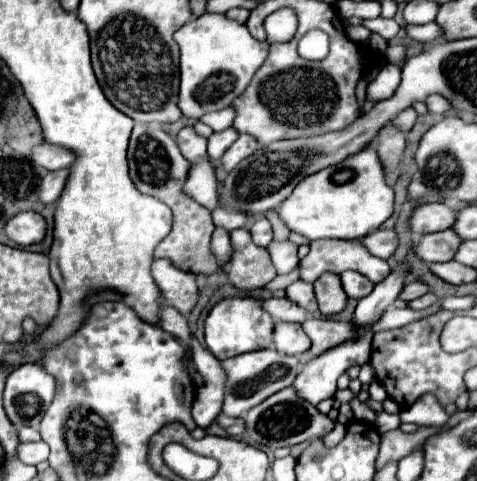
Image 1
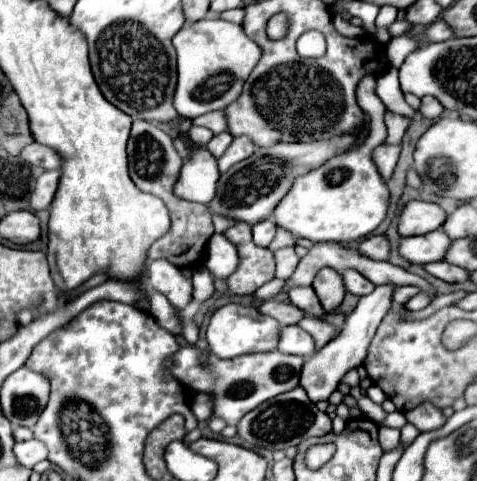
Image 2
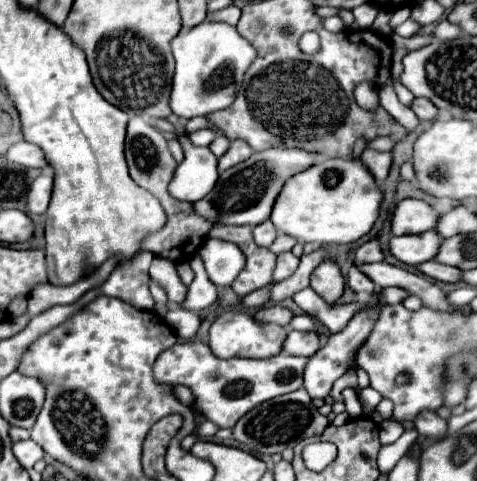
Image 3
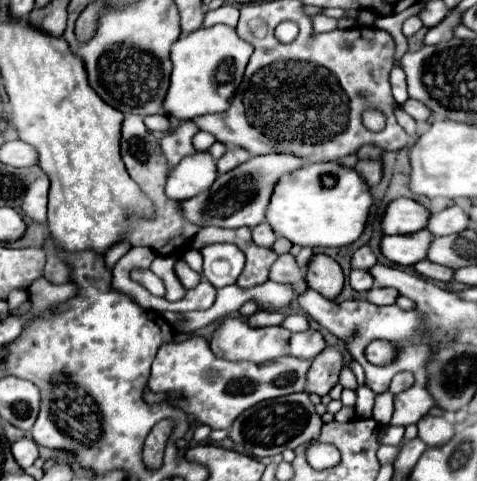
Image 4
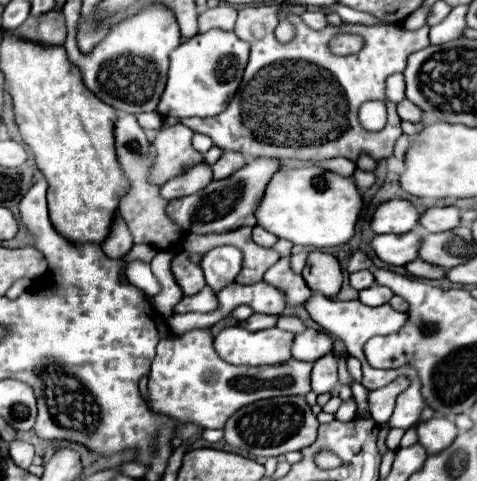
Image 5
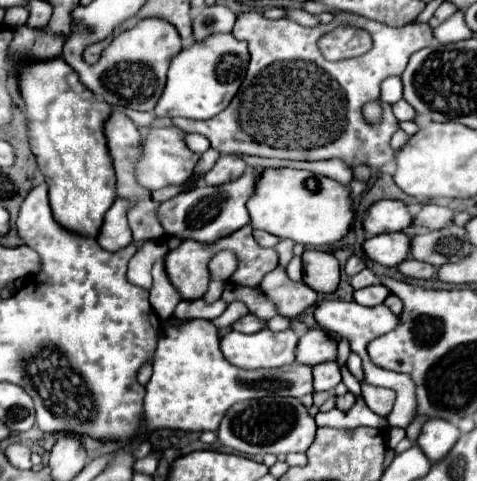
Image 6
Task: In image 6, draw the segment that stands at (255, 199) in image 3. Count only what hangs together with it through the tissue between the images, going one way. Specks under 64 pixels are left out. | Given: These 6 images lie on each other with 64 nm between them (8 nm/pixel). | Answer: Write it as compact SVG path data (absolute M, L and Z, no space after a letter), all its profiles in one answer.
M252 168L238 176L236 180L230 180L220 186L196 186L190 192L184 192L182 196L174 196L172 200L164 202L158 210L160 224L164 224L164 230L168 236L176 238L194 238L200 242L212 242L220 236L228 236L236 232L238 228L250 224L250 214L246 208L246 202L254 194L256 180L260 180L262 168Z

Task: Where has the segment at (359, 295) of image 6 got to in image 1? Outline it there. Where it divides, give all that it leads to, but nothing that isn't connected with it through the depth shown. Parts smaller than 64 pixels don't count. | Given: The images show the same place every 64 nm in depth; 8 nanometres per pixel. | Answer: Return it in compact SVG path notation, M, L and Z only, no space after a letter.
M414 280L414 282L410 282L410 284L404 288L404 292L400 294L400 300L410 302L410 300L414 300L414 298L420 298L420 296L428 294L428 292L430 292L430 286L428 286L428 284L424 284L422 280Z

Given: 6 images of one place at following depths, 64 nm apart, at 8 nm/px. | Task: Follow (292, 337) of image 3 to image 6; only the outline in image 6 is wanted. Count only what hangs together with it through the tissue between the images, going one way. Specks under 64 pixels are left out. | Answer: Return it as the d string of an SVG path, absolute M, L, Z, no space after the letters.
M322 328L306 330L296 346L296 360L300 364L322 364L324 360L336 360L336 340L330 338Z

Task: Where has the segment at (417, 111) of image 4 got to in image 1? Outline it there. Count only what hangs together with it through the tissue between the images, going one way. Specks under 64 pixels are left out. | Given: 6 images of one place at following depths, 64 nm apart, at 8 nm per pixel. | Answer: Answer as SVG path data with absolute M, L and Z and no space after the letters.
M438 94L428 96L426 106L428 106L428 110L430 110L432 114L446 114L446 112L450 112L450 108L452 108L452 104L450 104L444 96L438 96Z

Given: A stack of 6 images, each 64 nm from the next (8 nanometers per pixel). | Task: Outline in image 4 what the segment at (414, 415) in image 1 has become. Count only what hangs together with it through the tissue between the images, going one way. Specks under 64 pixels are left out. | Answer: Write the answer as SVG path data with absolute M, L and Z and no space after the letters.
M428 414L418 420L418 436L426 442L426 446L436 448L440 444L446 444L454 436L454 424L450 422L450 418Z

